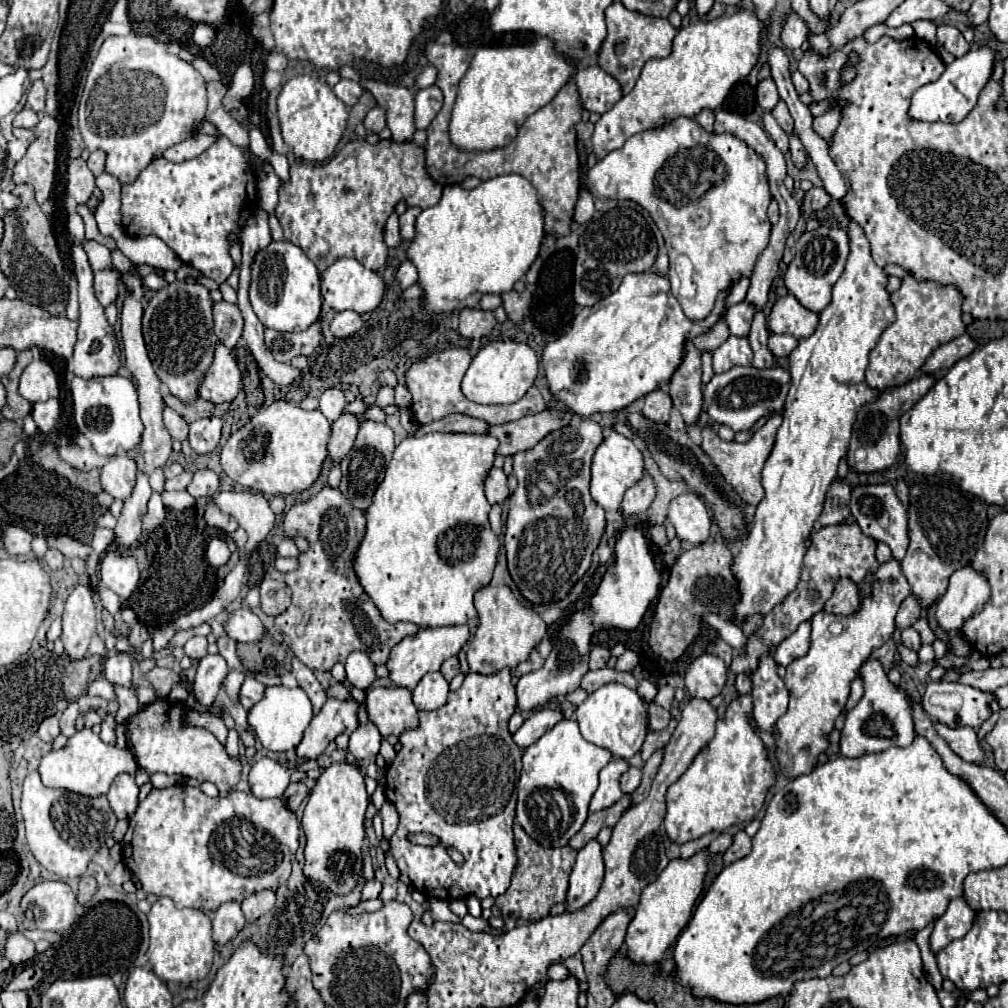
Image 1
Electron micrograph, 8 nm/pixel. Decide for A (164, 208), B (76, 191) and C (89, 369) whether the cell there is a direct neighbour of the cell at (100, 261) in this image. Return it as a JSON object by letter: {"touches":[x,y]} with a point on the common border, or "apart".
{"A":"apart","B":"apart","C":{"touches":[87,259]}}

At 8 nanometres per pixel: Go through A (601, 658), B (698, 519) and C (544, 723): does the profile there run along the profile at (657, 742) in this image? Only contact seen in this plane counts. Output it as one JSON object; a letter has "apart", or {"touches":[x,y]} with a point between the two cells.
{"A":"apart","B":"apart","C":"apart"}

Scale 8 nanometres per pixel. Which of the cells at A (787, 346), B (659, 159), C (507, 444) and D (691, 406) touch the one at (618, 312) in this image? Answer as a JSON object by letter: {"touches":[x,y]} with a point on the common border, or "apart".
{"A":"apart","B":{"touches":[681,306]},"C":{"touches":[564,411]},"D":{"touches":[681,359]}}

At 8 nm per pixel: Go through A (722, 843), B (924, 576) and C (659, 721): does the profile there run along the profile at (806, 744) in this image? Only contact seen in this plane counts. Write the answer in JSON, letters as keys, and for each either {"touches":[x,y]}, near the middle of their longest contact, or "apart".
{"A":"apart","B":{"touches":[905,577]},"C":"apart"}

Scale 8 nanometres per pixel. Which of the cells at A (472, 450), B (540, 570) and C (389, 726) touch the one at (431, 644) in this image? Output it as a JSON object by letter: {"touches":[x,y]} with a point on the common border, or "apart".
{"A":{"touches":[444,626]},"B":"apart","C":{"touches":[403,687]}}

